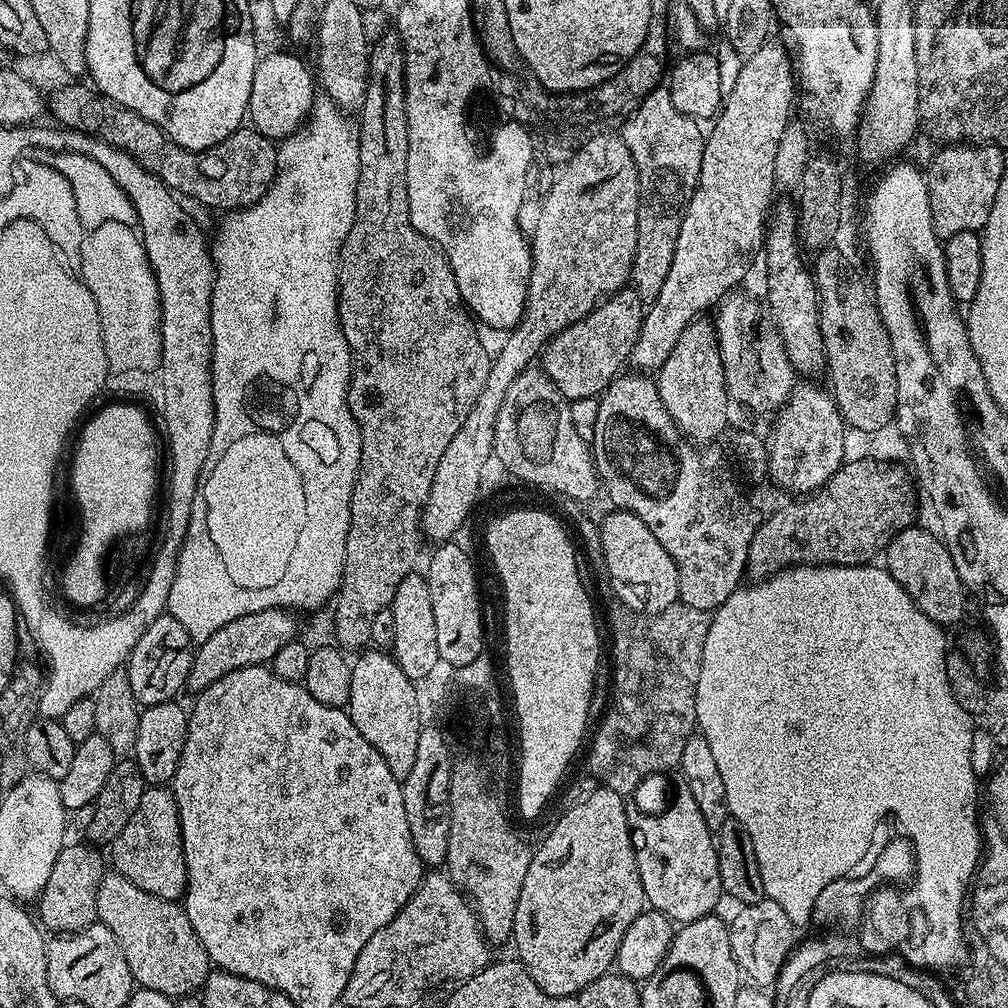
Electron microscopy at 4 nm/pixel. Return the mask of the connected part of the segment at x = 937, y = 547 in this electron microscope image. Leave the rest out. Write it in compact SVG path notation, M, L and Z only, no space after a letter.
M913 526L900 532L897 536L893 536L888 547L882 553L882 564L896 579L898 586L902 586L902 590L906 590L906 594L910 594L910 598L918 606L918 610L922 610L922 614L926 614L926 618L930 618L935 624L948 630L951 629L951 624L956 624L963 618L964 607L967 606L968 600L970 601L970 596L963 582L958 578L958 570L954 570L954 558L950 558L950 550L944 545L943 539L935 531L933 532L923 532L920 526Z

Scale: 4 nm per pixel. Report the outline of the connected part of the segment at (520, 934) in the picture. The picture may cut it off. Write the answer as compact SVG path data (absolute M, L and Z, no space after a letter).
M603 786L593 789L585 800L561 814L540 849L532 852L530 870L526 870L526 882L522 882L522 894L514 914L510 940L516 943L515 955L536 985L551 996L573 996L598 977L609 975L622 934L626 934L630 922L646 908L642 878L636 865L634 832L628 829L625 797Z

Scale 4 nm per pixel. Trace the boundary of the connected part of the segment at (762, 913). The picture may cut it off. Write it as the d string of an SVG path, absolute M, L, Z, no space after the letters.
M763 899L756 904L746 904L739 909L733 920L728 924L728 933L730 934L730 950L736 959L736 965L740 967L743 979L749 985L765 990L771 989L775 985L776 979L779 978L779 972L783 968L783 964L788 960L798 941L794 938L794 925L790 922L790 918L786 918L782 906L778 906L778 902L770 899Z

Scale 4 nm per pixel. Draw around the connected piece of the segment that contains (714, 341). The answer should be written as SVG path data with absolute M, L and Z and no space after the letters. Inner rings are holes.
M711 319L695 320L678 338L670 358L655 373L656 389L662 398L662 406L670 410L670 418L680 427L689 440L700 446L708 446L724 432L728 424L728 387L724 377L724 363L716 326Z

